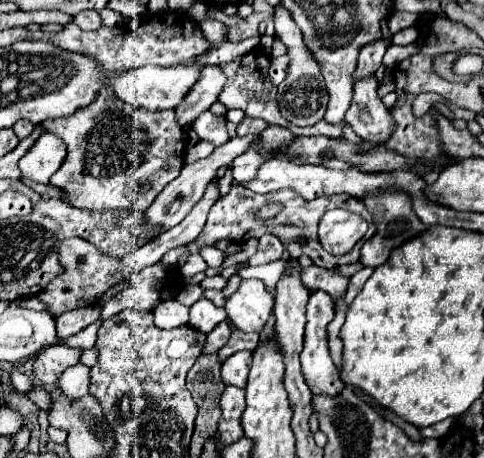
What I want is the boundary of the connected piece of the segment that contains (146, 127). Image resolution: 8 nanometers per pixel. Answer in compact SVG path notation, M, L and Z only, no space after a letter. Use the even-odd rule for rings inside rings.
M99 97L93 105L79 109L73 117L63 117L59 121L41 123L51 133L59 135L67 145L67 159L55 177L63 177L63 183L79 183L79 187L87 187L87 201L83 197L63 197L67 203L79 209L93 211L109 211L109 209L131 209L139 197L139 187L155 181L173 181L183 167L185 141L181 139L181 127L175 121L173 111L147 111L133 109L133 105L121 105L121 101ZM129 193L135 201L129 201Z

